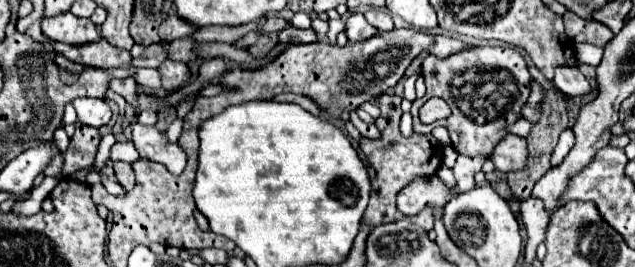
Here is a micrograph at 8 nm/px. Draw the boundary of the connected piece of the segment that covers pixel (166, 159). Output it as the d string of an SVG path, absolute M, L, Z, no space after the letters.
M136 123L132 127L132 141L140 157L164 163L174 175L180 175L184 171L186 167L184 151L176 143L168 143L168 139L154 127L144 127Z

